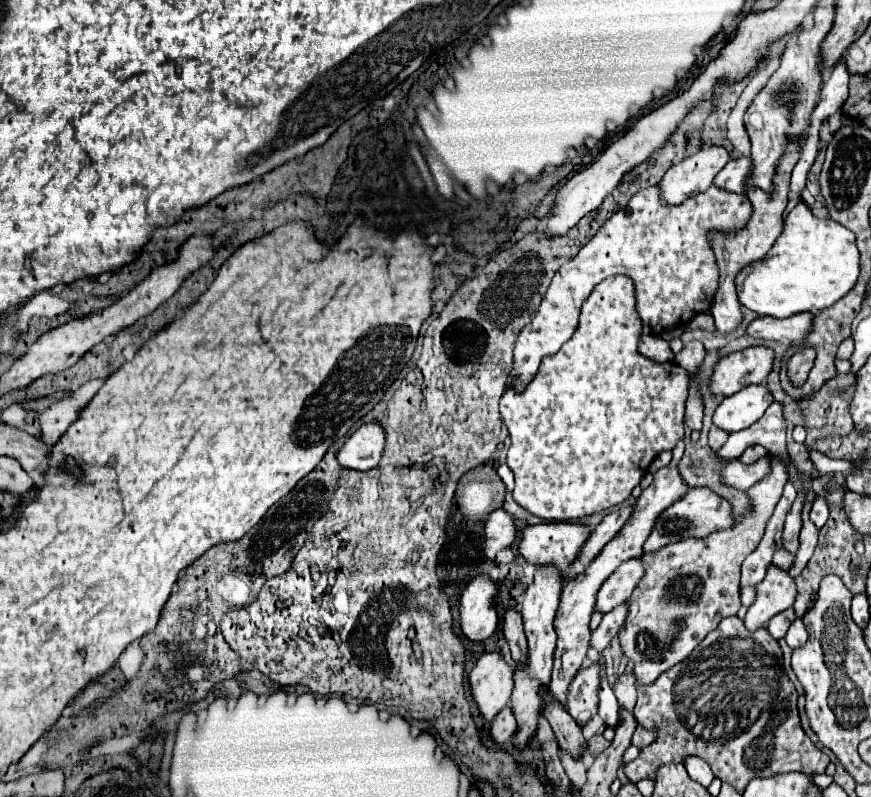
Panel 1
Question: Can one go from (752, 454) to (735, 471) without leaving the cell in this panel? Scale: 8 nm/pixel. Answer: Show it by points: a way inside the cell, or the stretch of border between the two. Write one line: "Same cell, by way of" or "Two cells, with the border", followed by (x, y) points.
Two cells, with the border (738, 460), (744, 464), (756, 463), (761, 457), (764, 457), (769, 453)

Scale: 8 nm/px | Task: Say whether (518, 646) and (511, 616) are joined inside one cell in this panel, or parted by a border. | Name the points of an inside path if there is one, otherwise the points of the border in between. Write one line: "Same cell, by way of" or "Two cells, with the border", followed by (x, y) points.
Same cell, by way of (522, 641)

